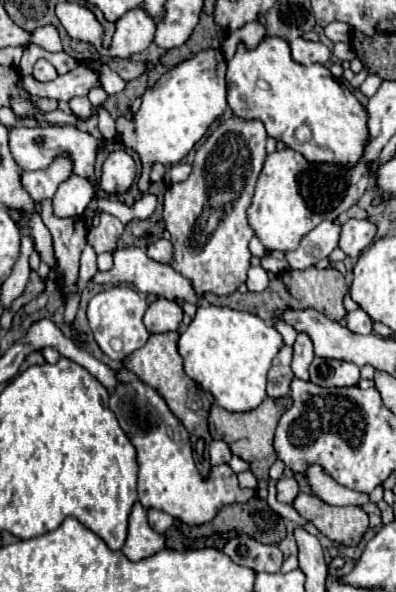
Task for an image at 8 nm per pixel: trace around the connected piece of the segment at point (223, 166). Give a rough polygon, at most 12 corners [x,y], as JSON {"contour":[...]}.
{"contour":[[224,120],[164,196],[170,266],[198,294],[246,282],[262,122]]}

